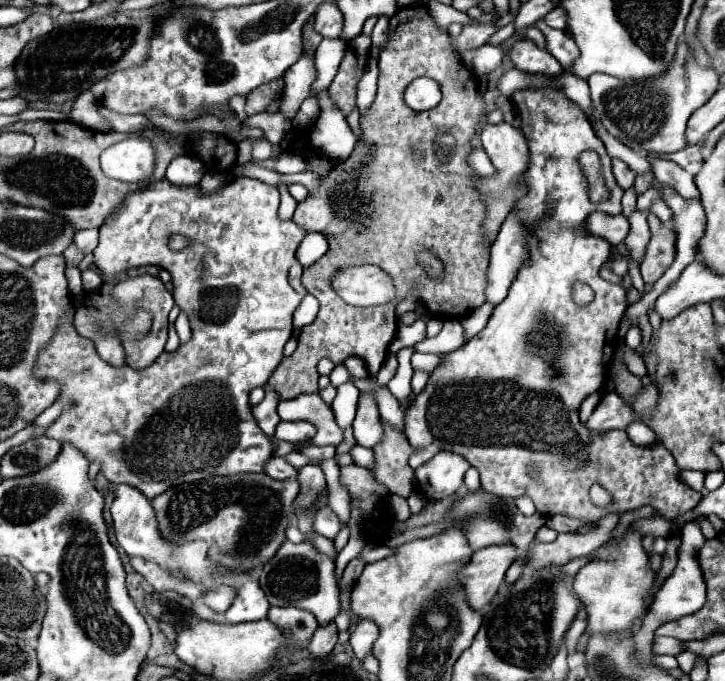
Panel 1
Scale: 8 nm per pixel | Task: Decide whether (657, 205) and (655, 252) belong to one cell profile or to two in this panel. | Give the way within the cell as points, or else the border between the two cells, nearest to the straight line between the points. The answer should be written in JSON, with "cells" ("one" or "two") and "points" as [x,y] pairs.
{"cells":"two","points":[[649,212],[655,214],[664,224],[670,225]]}

